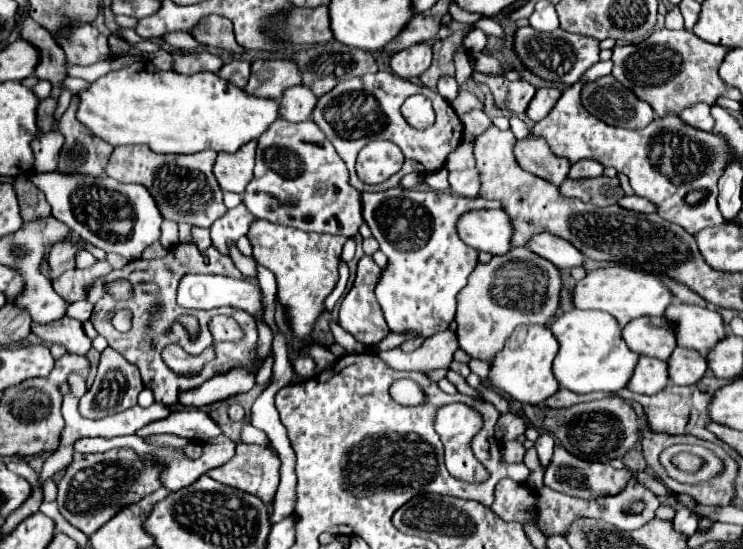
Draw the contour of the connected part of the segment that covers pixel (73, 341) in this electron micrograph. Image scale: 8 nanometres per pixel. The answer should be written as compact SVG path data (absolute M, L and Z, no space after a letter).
M64 317L62 321L54 325L34 325L32 323L32 333L36 333L40 339L48 343L58 343L68 349L68 353L76 355L86 355L92 347L92 341L86 337L82 323L72 317Z

